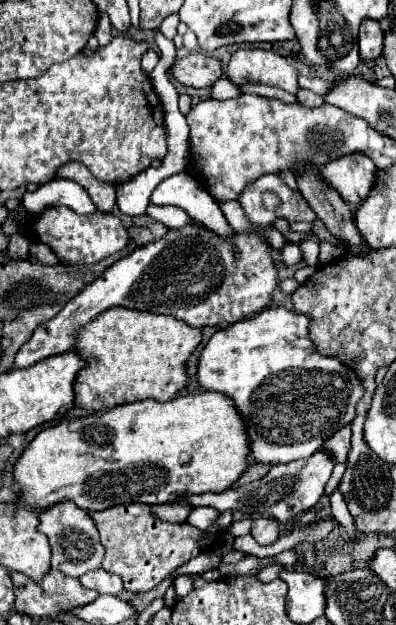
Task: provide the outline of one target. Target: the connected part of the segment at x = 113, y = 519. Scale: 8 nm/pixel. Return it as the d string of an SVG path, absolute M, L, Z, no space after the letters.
M120 504L108 510L90 512L90 518L94 520L100 540L106 548L104 570L118 574L124 582L124 588L138 594L152 590L174 570L202 554L202 540L208 536L188 522L170 524L156 518L148 504Z

